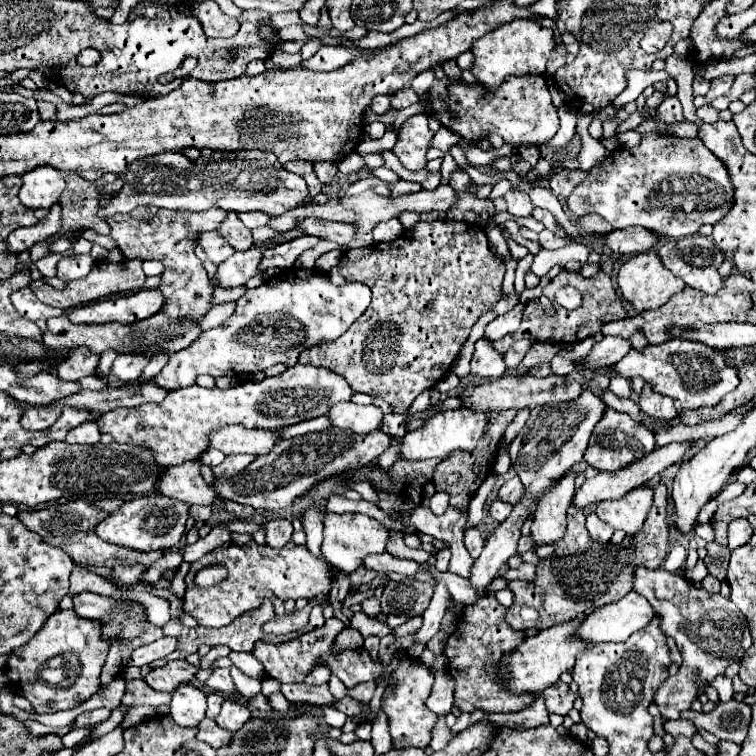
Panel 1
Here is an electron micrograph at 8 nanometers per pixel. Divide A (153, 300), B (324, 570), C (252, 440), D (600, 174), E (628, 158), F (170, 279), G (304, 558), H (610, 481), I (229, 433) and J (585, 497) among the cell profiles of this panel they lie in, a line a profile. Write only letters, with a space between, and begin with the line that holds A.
A
B G
C I
D E
F
H J

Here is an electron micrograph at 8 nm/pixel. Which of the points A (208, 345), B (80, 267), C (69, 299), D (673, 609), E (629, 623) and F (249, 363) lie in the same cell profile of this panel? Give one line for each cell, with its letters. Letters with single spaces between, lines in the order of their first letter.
A F
B
C
D
E

